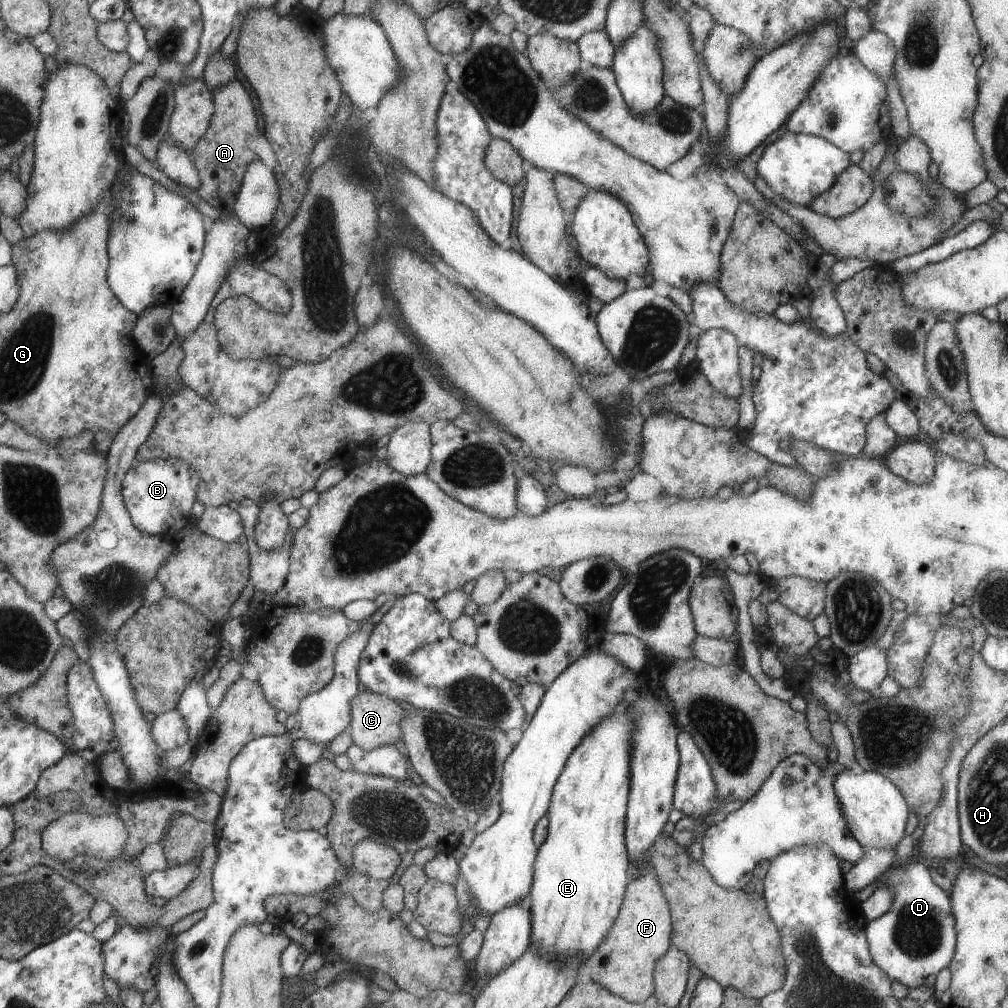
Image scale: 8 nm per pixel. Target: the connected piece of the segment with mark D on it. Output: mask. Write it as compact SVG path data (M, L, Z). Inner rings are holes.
M919 862L889 866L875 880L881 876L885 876L884 880L876 888L888 887L892 891L892 901L880 917L866 922L863 931L868 951L891 981L900 982L908 989L933 986L937 972L948 966L955 954L956 929L951 897L931 880L928 868Z

